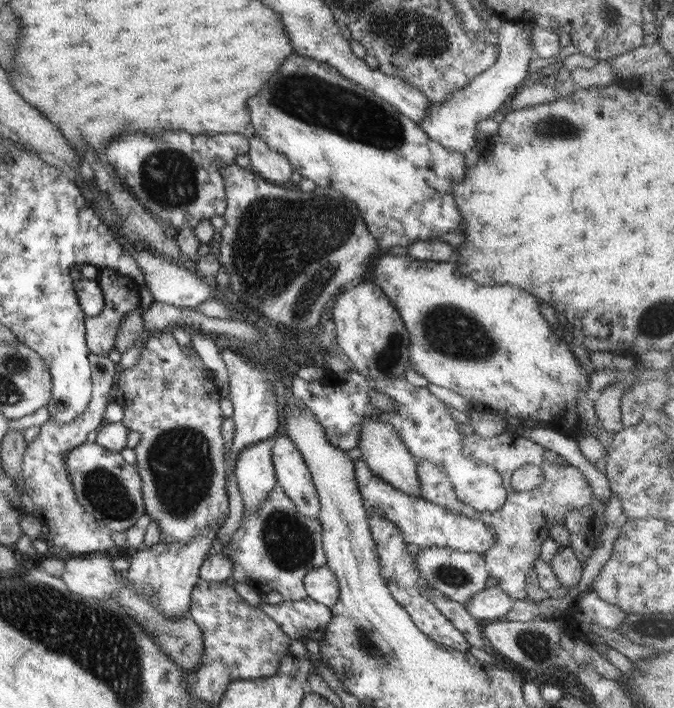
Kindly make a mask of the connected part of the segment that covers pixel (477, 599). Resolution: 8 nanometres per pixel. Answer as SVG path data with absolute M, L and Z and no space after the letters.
M498 586L489 587L482 592L478 592L478 594L474 594L471 602L464 604L468 612L478 620L502 618L512 610L512 606L514 606L514 598Z

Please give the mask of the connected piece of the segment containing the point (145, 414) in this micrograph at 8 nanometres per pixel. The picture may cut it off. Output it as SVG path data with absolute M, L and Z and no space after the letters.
M158 333L150 334L146 336L146 347L140 354L140 359L136 362L133 368L130 370L124 370L120 372L116 381L119 383L118 388L114 388L114 394L112 394L112 400L116 404L120 404L124 408L124 416L122 423L126 425L129 430L134 430L142 435L138 446L134 448L136 453L136 469L138 469L138 475L142 479L142 499L144 499L144 507L146 507L146 515L143 521L152 520L158 524L160 528L160 540L164 543L174 543L174 541L180 541L180 543L186 543L190 539L194 539L204 528L215 528L215 523L218 521L219 526L224 525L228 516L228 497L226 494L226 473L227 464L224 462L224 455L226 452L226 442L224 436L220 433L220 427L222 426L222 420L224 416L220 409L221 393L215 383L214 373L210 369L206 368L202 358L198 353L192 349L186 349L186 347L180 345L178 341L171 335L171 333Z

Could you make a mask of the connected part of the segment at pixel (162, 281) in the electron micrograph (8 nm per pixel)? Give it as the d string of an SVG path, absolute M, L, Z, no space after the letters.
M133 251L133 253L136 258L136 265L144 276L145 287L150 290L155 301L172 304L172 306L182 309L197 309L202 302L215 299L215 292L219 292L218 288L213 289L210 284L206 284L206 282L194 274L194 272L180 268L176 263L173 264L172 261L161 254L160 256L155 256L148 251L140 251L139 253Z

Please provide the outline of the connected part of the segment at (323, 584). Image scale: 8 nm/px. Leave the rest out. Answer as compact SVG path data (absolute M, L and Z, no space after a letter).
M328 566L310 570L303 580L308 597L320 604L334 606L339 596L338 579Z

